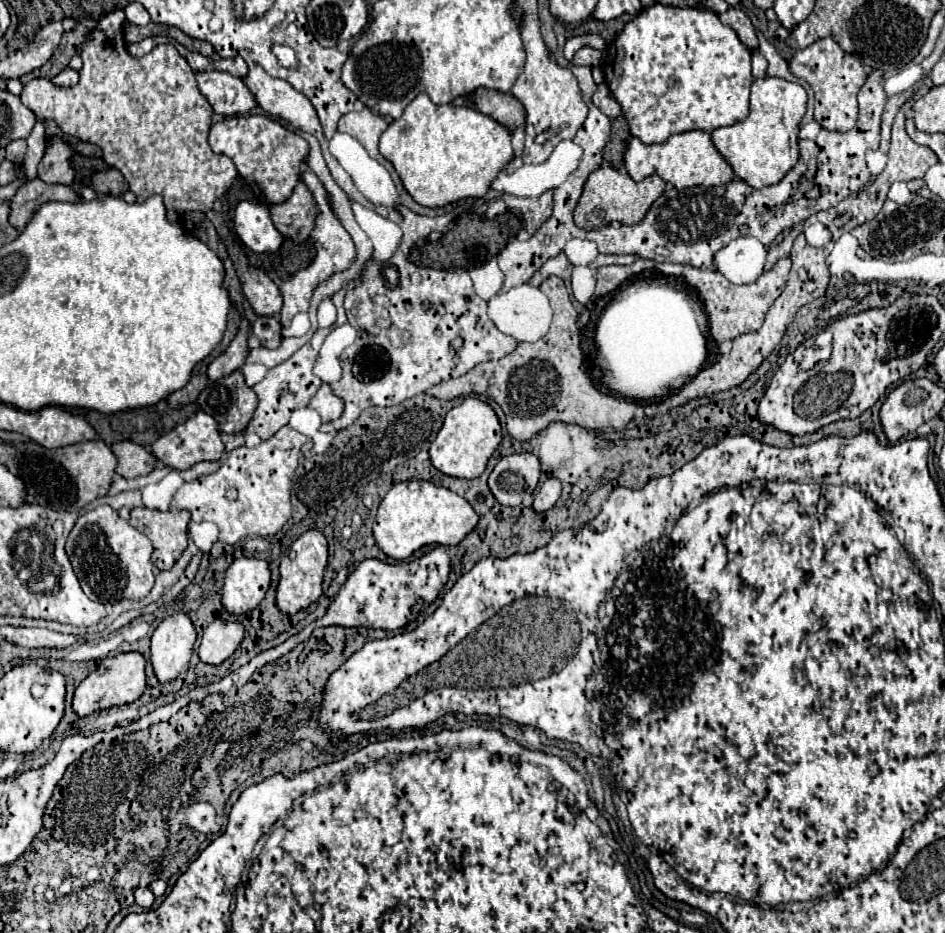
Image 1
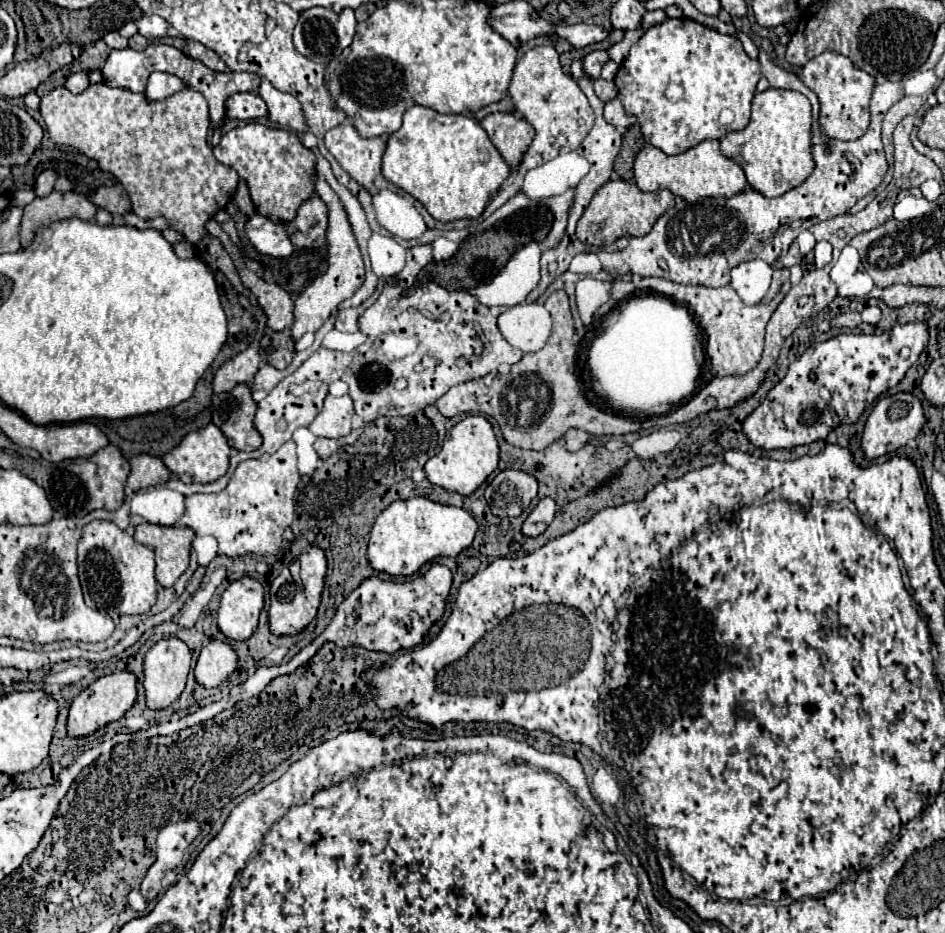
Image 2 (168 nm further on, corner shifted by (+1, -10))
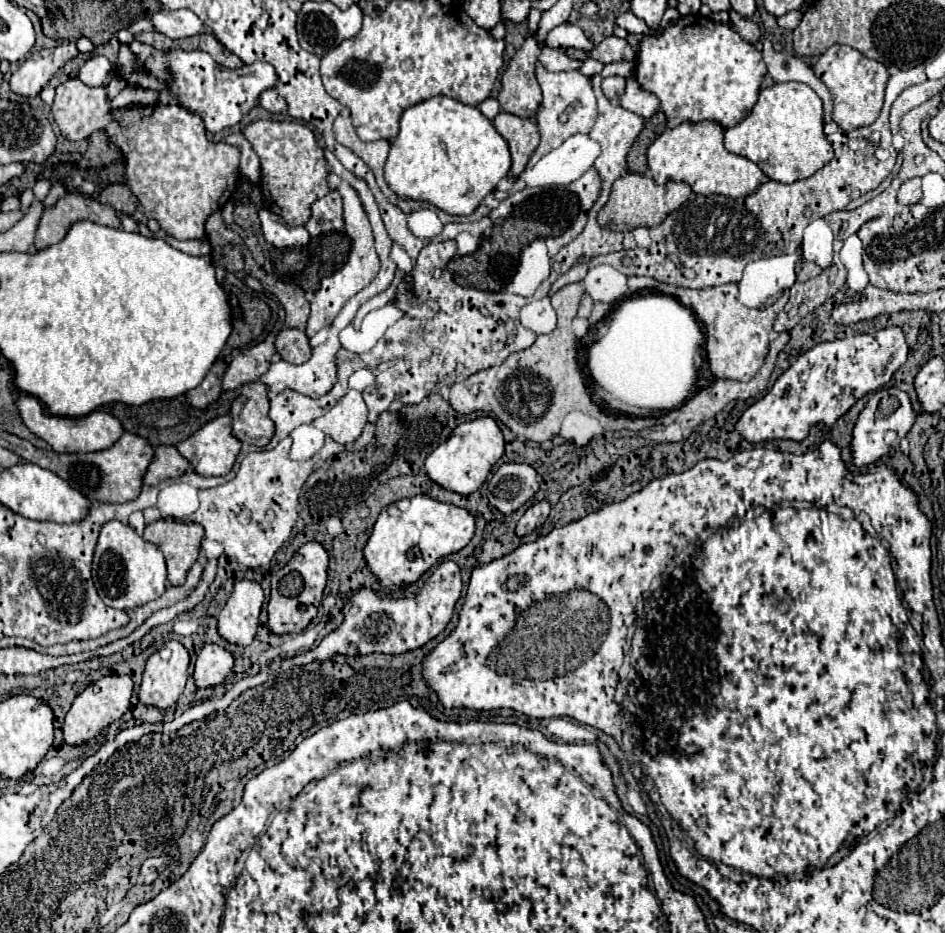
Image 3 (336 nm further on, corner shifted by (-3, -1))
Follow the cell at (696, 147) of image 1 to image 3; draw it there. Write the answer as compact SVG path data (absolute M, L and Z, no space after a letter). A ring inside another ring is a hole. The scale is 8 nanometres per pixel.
M684 123L676 129L666 129L656 141L648 147L648 169L652 179L658 185L668 181L684 181L700 195L726 195L726 197L744 197L754 193L762 183L764 173L756 163L746 157L728 153L724 149L724 129L718 123Z

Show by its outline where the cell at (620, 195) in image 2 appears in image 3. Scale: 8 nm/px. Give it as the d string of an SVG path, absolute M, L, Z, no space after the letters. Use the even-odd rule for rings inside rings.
M626 173L622 177L618 177L612 185L610 191L610 199L606 201L606 205L598 211L598 225L610 231L632 231L636 227L656 227L664 221L664 217L672 211L678 209L688 195L692 193L692 189L686 189L686 183L678 183L678 181L668 181L666 185L656 185L654 179L640 175L640 173Z

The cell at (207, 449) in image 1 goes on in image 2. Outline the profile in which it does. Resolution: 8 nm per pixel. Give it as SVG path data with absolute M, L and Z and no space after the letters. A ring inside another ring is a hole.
M208 424L206 428L200 428L196 432L190 432L176 448L172 448L164 458L164 464L176 474L182 482L214 482L222 478L230 466L230 446L222 430L214 424Z

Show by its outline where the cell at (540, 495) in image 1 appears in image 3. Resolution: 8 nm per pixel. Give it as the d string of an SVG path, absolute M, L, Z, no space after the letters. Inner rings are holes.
M540 501L540 503L534 503L532 507L528 507L528 511L522 515L522 519L518 521L516 525L516 535L528 535L532 533L534 529L542 527L544 521L548 519L548 513L550 513L550 503L548 501Z

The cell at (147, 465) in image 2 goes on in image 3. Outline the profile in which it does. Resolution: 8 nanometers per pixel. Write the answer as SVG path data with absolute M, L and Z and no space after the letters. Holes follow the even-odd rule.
M162 445L162 447L154 449L152 463L150 463L142 481L146 485L158 485L162 479L180 477L188 467L190 467L190 463L184 457L180 457L176 447L164 447Z

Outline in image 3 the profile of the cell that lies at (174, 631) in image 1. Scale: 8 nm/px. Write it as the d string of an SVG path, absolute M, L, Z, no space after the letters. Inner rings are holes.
M166 641L146 661L138 699L158 709L174 705L184 691L188 679L188 663L188 649L180 641Z

